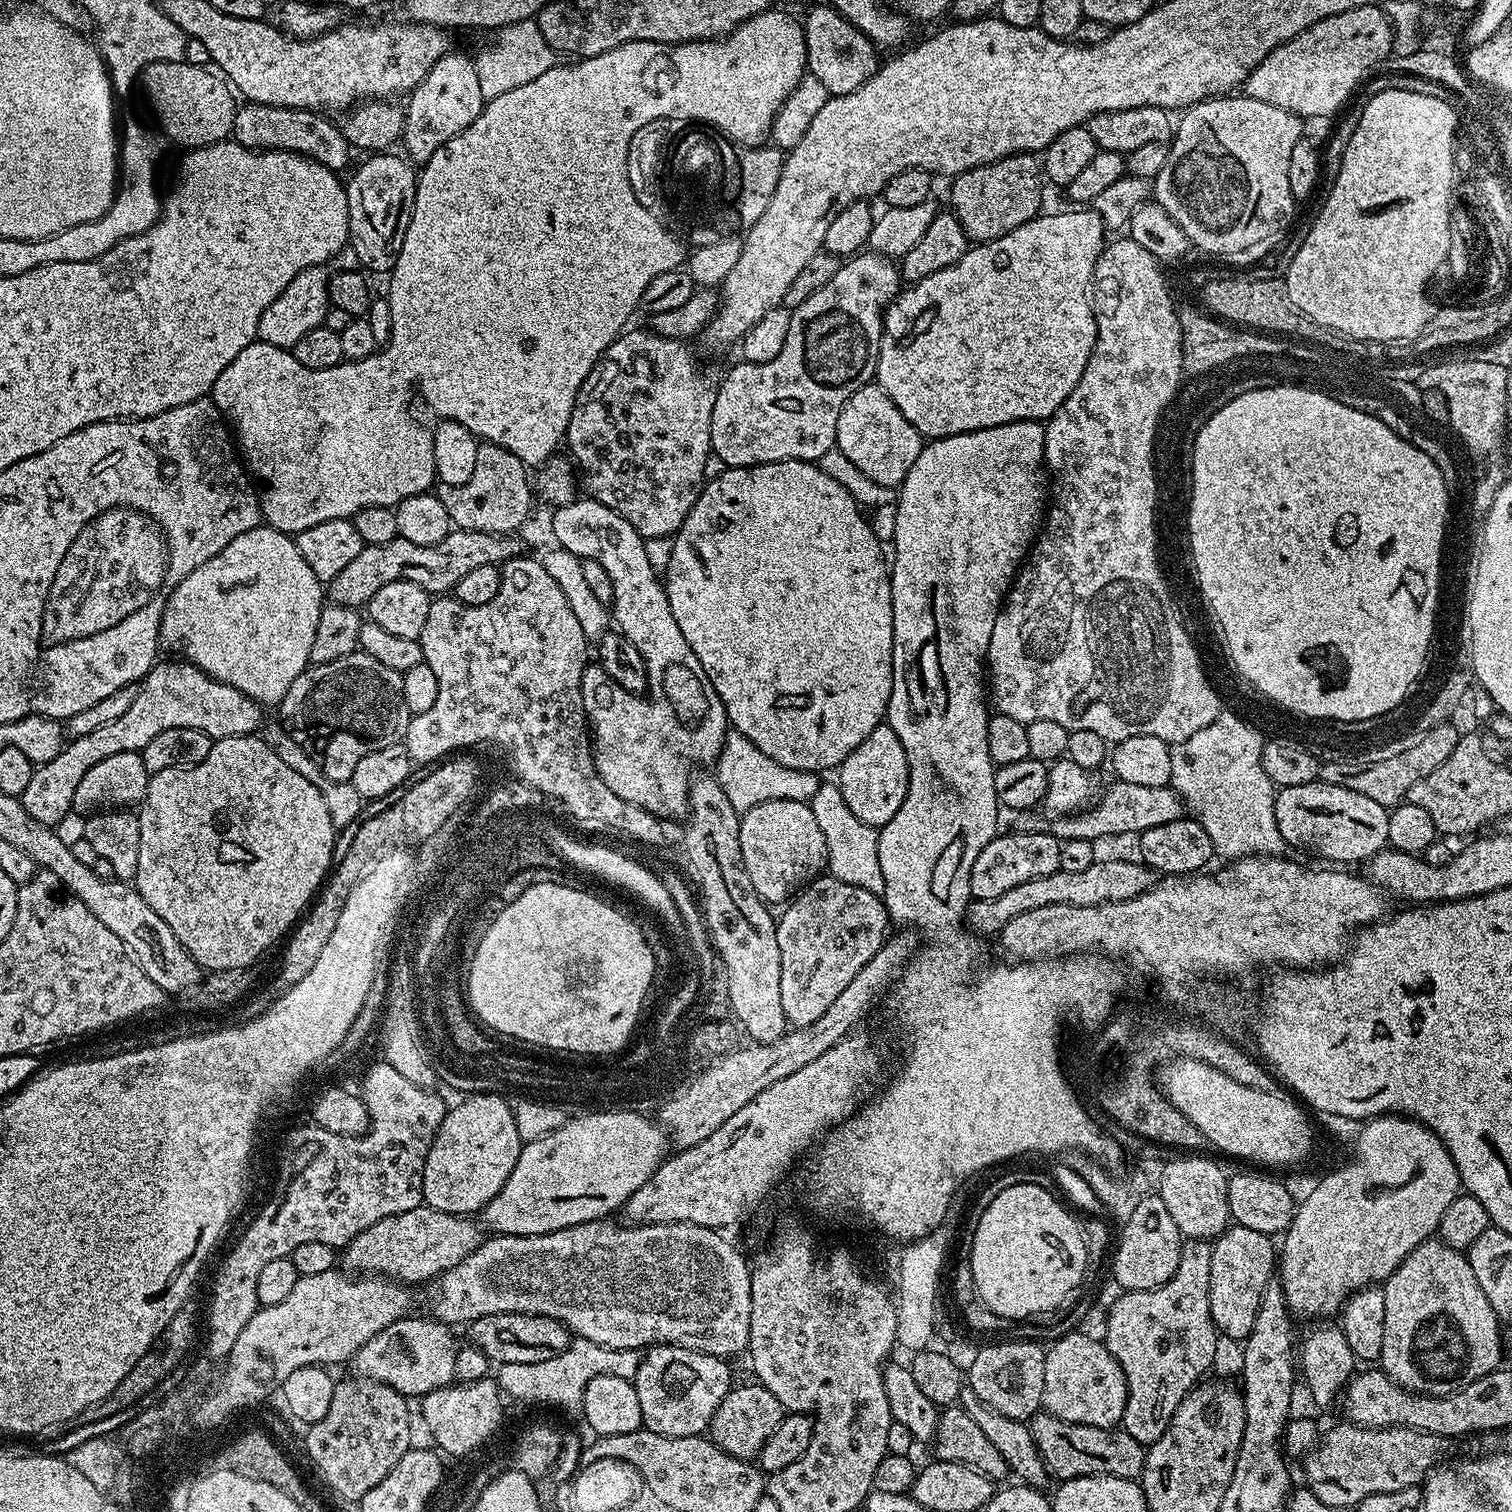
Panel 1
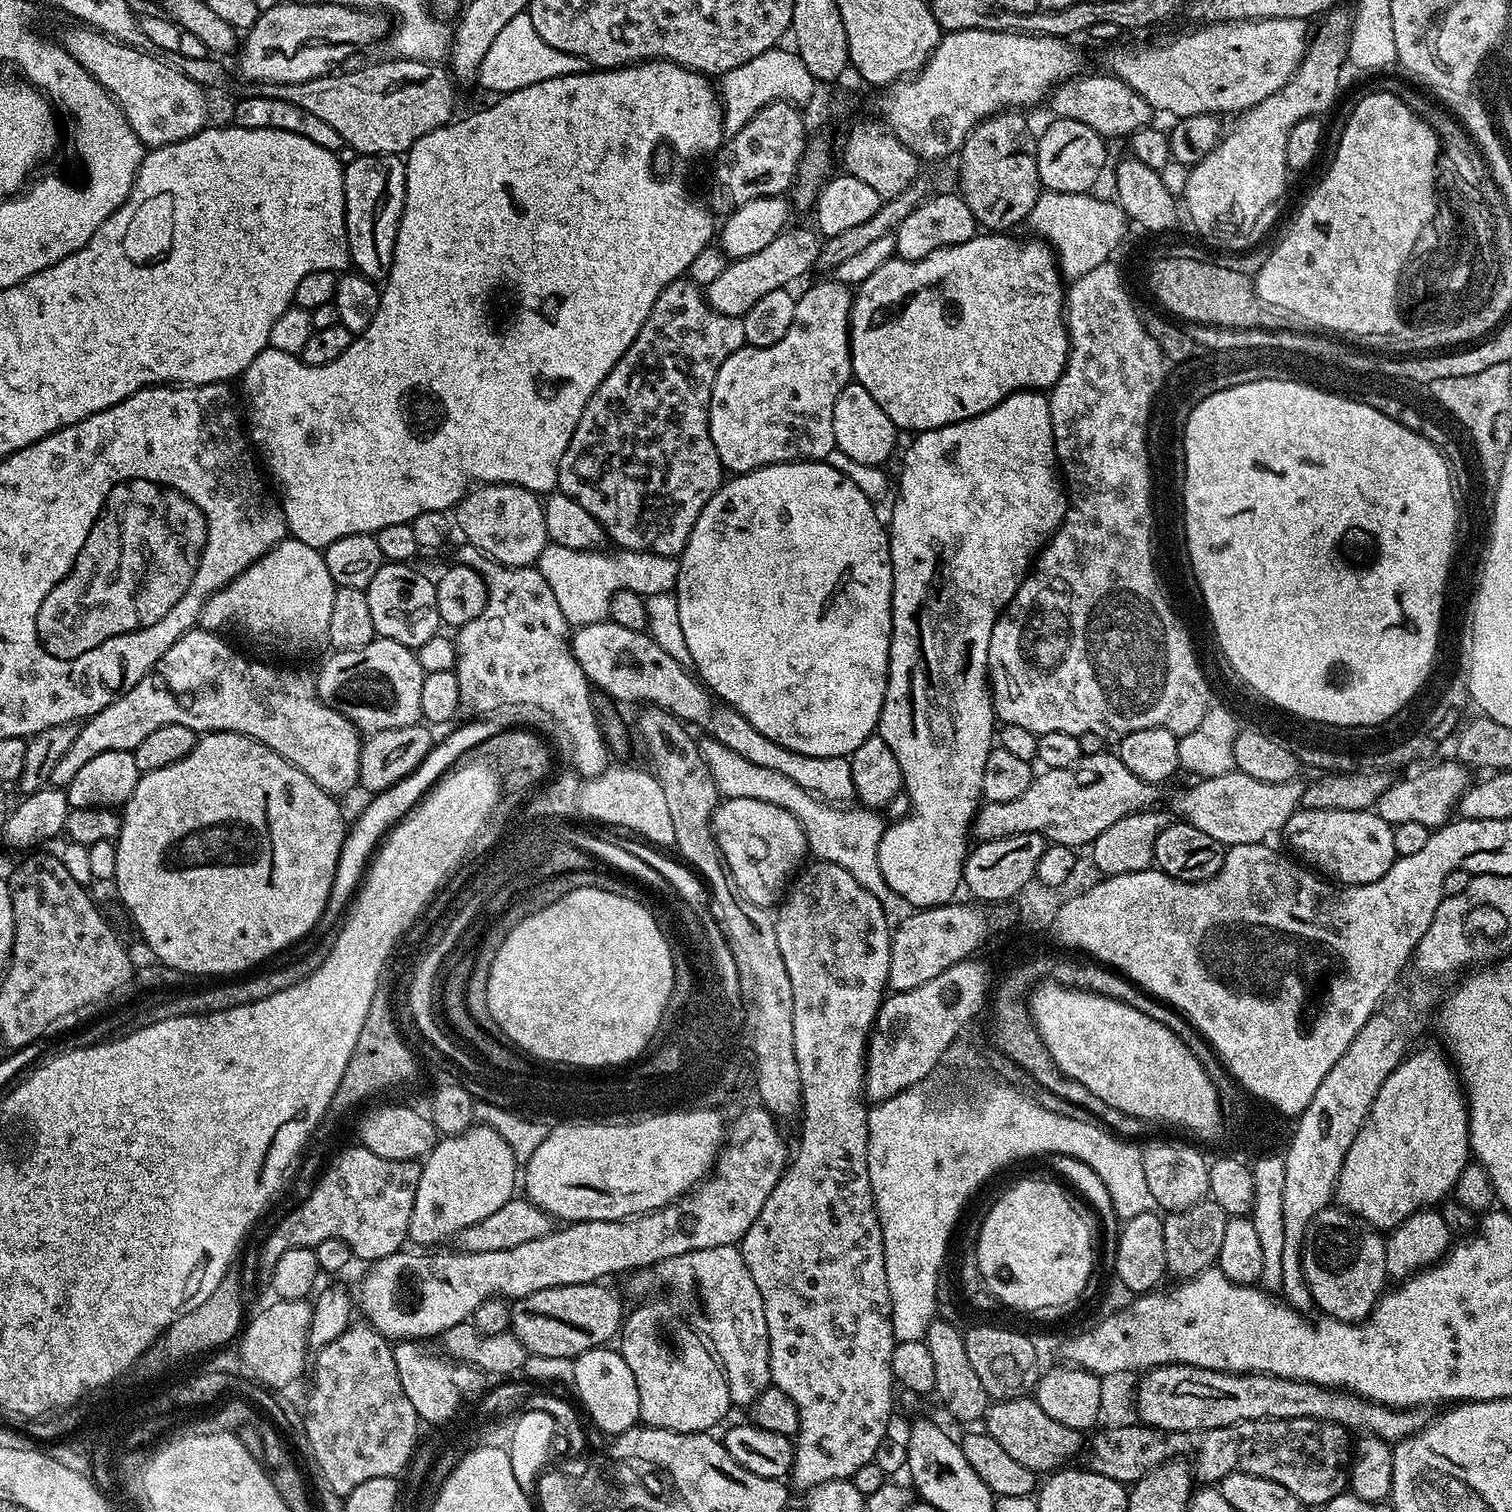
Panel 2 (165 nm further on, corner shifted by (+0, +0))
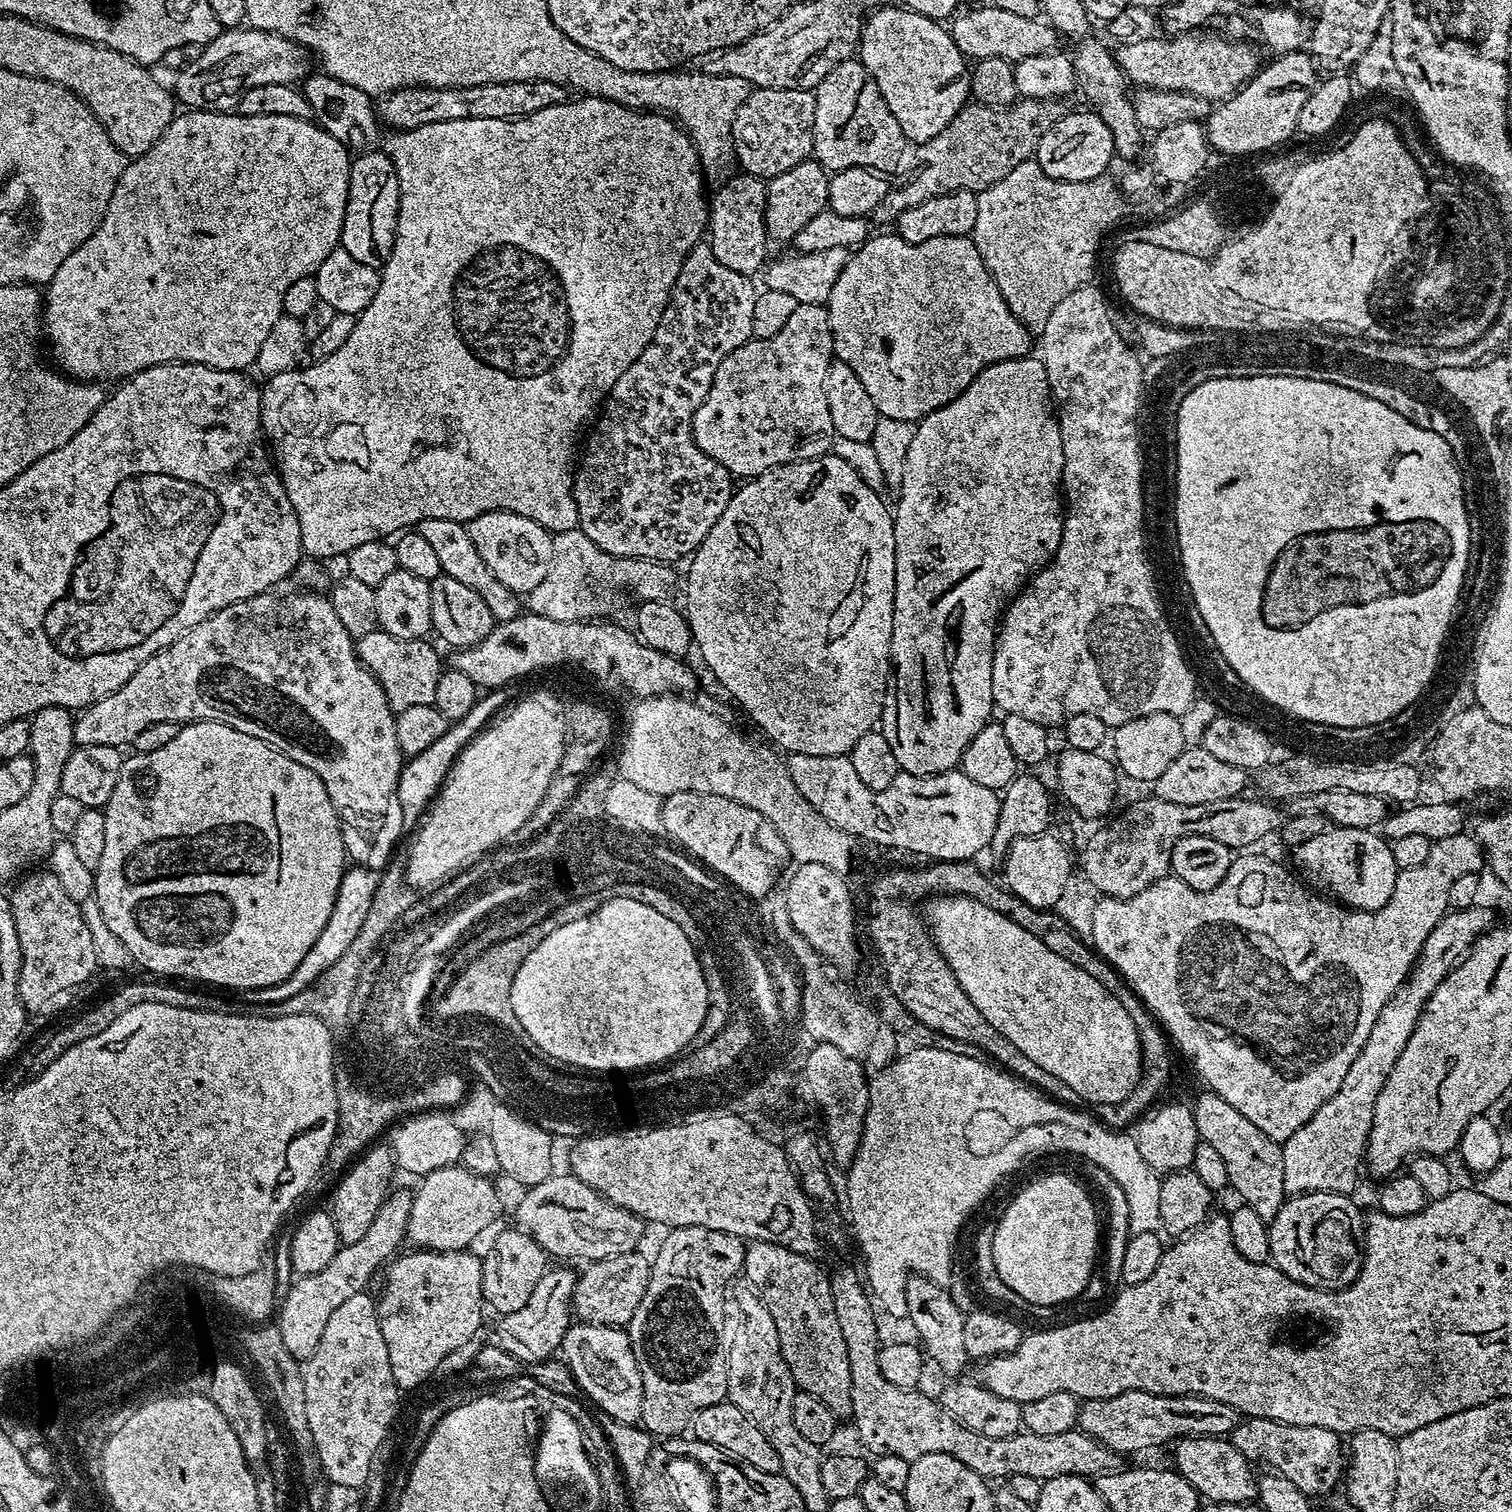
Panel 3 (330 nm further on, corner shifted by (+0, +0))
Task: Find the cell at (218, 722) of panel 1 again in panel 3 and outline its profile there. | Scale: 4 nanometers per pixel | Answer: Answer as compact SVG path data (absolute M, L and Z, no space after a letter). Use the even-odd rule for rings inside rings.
M269 590L261 596L251 596L245 600L234 602L230 606L218 610L210 618L198 622L198 626L186 630L186 634L179 636L170 646L166 646L158 654L146 658L146 662L142 662L142 666L138 666L138 670L134 670L132 677L118 690L114 690L114 694L83 709L75 717L72 726L74 738L79 746L114 746L123 749L125 746L131 745L132 740L138 738L138 734L142 734L142 730L146 730L146 726L154 726L154 722L174 722L183 726L197 720L213 720L222 722L226 726L234 726L234 730L242 730L242 734L250 734L250 738L258 738L262 742L266 742L274 750L286 754L286 758L294 758L294 762L306 766L306 770L314 770L314 774L318 774L318 778L322 778L322 786L326 786L326 794L330 794L330 802L340 816L341 825L345 829L353 828L357 838L364 840L365 846L368 847L364 852L363 867L380 870L385 867L386 861L393 855L392 847L395 846L400 831L405 831L406 828L402 806L398 806L398 794L396 793L402 767L402 753L396 738L394 710L388 705L388 699L380 683L361 664L356 654L354 637L346 634L346 626L342 626L342 622L338 622L338 614L334 614L331 599L319 592L295 591L288 592L285 596L275 596L275 591Z

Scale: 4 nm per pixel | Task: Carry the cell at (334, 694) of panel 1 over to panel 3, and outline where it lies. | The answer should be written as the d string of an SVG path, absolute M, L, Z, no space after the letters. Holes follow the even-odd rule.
M379 630L355 641L356 654L361 664L380 683L388 699L388 705L393 710L406 706L426 706L434 702L434 689L438 687L438 678L442 671L442 656L440 660L435 646L428 643L427 639L394 638Z

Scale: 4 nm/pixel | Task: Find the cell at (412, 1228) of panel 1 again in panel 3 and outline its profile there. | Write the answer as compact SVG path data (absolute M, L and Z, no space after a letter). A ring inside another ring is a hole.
M553 1174L525 1192L528 1193L516 1204L515 1227L532 1236L549 1257L561 1256L564 1262L605 1260L637 1251L636 1243L644 1236L645 1221L630 1210L605 1200L574 1175Z

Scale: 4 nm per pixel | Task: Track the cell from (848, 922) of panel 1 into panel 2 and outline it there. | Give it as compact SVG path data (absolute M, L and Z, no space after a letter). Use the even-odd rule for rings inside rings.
M816 860L812 862L812 865L810 864L793 879L782 903L774 912L778 950L782 950L782 962L786 962L786 974L790 974L790 986L794 990L794 1058L798 1058L802 1101L802 1119L799 1121L799 1124L801 1123L800 1145L794 1148L794 1155L780 1176L780 1181L774 1186L774 1190L770 1190L770 1198L766 1198L766 1206L762 1206L758 1218L754 1218L754 1226L746 1230L746 1234L740 1239L738 1245L742 1258L746 1262L746 1270L750 1270L750 1278L754 1278L754 1286L758 1286L762 1294L762 1306L766 1314L766 1330L770 1342L772 1384L778 1390L782 1390L782 1394L786 1394L790 1402L794 1402L794 1406L798 1406L800 1430L794 1437L796 1456L792 1460L790 1480L801 1490L807 1490L831 1480L851 1480L855 1472L862 1470L862 1466L872 1463L874 1450L878 1450L878 1442L882 1442L890 1432L888 1423L892 1420L892 1388L894 1389L890 1366L894 1347L892 1302L888 1299L886 1258L880 1217L876 1215L876 1199L872 1196L870 1186L869 1105L864 1095L864 1062L868 1051L868 1037L872 1035L872 1026L876 1023L880 1003L884 1001L888 988L892 934L886 922L886 914L882 914L882 906L878 898L874 898L870 890L862 890L862 886L858 886L858 882L854 882L853 876L846 874L842 866L834 866L834 862L825 860Z

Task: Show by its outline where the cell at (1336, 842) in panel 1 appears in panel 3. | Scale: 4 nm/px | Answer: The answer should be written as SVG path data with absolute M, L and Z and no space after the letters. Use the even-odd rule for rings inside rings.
M1329 826L1322 834L1314 834L1314 838L1291 849L1290 856L1296 863L1295 871L1313 889L1360 912L1373 912L1386 906L1390 894L1394 894L1398 869L1392 845L1375 831Z

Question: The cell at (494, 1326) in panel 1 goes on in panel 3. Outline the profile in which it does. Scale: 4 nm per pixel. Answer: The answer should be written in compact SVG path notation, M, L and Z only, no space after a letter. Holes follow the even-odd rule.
M639 1251L618 1254L614 1258L594 1260L576 1278L576 1289L572 1292L572 1310L577 1321L586 1324L601 1324L611 1328L624 1328L634 1318L642 1294L646 1294L646 1282L650 1267L649 1257L640 1256Z

